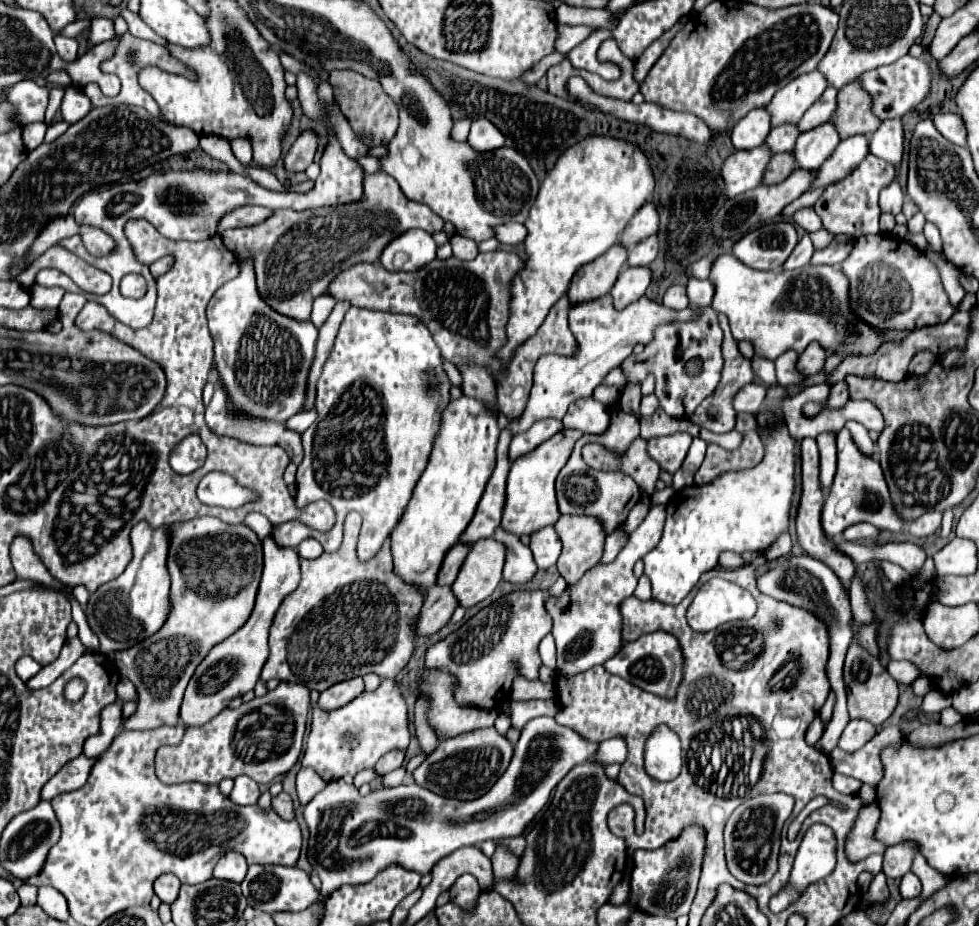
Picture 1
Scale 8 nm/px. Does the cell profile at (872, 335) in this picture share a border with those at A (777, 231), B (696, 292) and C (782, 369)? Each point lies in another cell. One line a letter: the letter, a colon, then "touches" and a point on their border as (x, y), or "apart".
A: touches (751, 266)
B: touches (714, 289)
C: touches (788, 351)

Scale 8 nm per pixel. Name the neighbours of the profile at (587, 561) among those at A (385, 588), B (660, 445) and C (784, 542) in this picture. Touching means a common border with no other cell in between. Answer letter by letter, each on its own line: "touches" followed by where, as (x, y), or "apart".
A: apart
B: apart
C: apart

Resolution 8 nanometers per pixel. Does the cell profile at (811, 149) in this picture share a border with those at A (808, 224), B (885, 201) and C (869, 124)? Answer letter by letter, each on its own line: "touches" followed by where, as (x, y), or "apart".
A: apart
B: apart
C: touches (836, 129)

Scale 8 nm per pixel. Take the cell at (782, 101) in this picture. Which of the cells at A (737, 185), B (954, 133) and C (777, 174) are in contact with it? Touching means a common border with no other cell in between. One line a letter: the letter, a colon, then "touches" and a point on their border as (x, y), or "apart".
A: apart
B: apart
C: apart

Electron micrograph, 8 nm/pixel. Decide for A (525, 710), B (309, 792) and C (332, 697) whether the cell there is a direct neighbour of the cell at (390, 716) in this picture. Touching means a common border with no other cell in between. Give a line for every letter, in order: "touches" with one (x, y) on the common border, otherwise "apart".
A: apart
B: touches (315, 772)
C: touches (337, 708)

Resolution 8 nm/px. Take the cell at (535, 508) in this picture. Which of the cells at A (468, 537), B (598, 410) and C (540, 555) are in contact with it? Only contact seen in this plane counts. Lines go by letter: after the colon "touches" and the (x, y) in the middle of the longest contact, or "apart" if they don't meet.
A: touches (504, 495)
B: touches (574, 429)
C: touches (541, 528)

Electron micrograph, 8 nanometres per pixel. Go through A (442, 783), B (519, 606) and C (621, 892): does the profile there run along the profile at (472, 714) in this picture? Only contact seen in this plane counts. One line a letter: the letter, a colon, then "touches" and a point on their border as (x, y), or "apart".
A: touches (465, 732)
B: touches (453, 691)
C: apart

